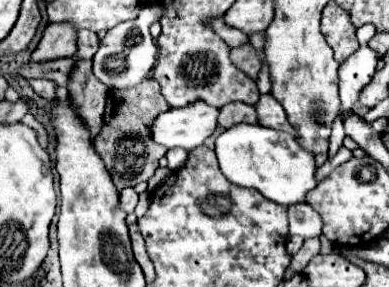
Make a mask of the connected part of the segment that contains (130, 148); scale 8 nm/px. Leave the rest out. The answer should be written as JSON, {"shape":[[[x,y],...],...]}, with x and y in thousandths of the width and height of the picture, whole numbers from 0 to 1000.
{"shape":[[[378,268],[362,296],[352,296],[352,310],[290,310],[280,317],[280,345],[275,345],[275,380],[270,380],[270,436],[254,463],[254,477],[244,477],[239,512],[244,533],[265,554],[270,589],[280,596],[290,645],[311,666],[321,652],[347,652],[362,631],[383,631],[393,617],[393,603],[409,582],[409,554],[429,533],[429,519],[419,519],[414,505],[398,505],[388,491],[388,470],[378,463],[378,436],[393,422],[393,408],[404,408],[409,394],[429,387],[434,366],[424,352],[424,338],[414,331],[409,289],[393,268]]]}

